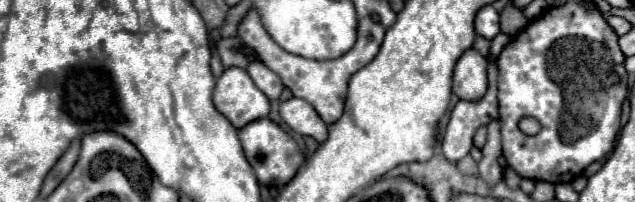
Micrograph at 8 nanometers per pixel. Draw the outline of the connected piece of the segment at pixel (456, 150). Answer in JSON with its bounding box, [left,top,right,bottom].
[442,33,512,163]

